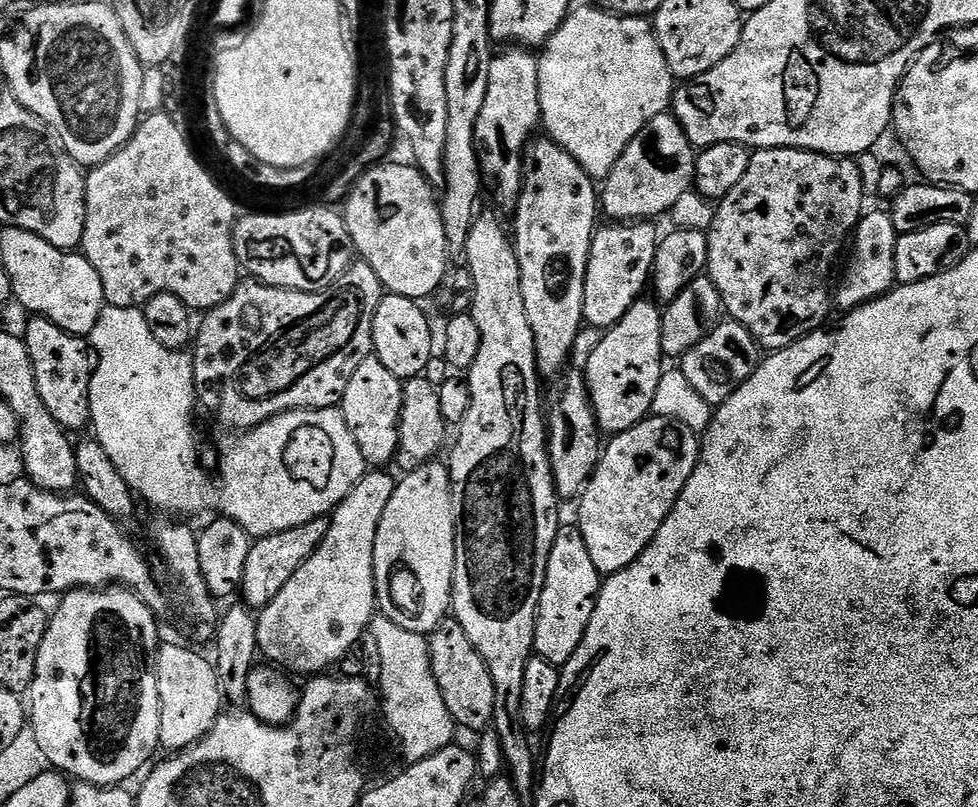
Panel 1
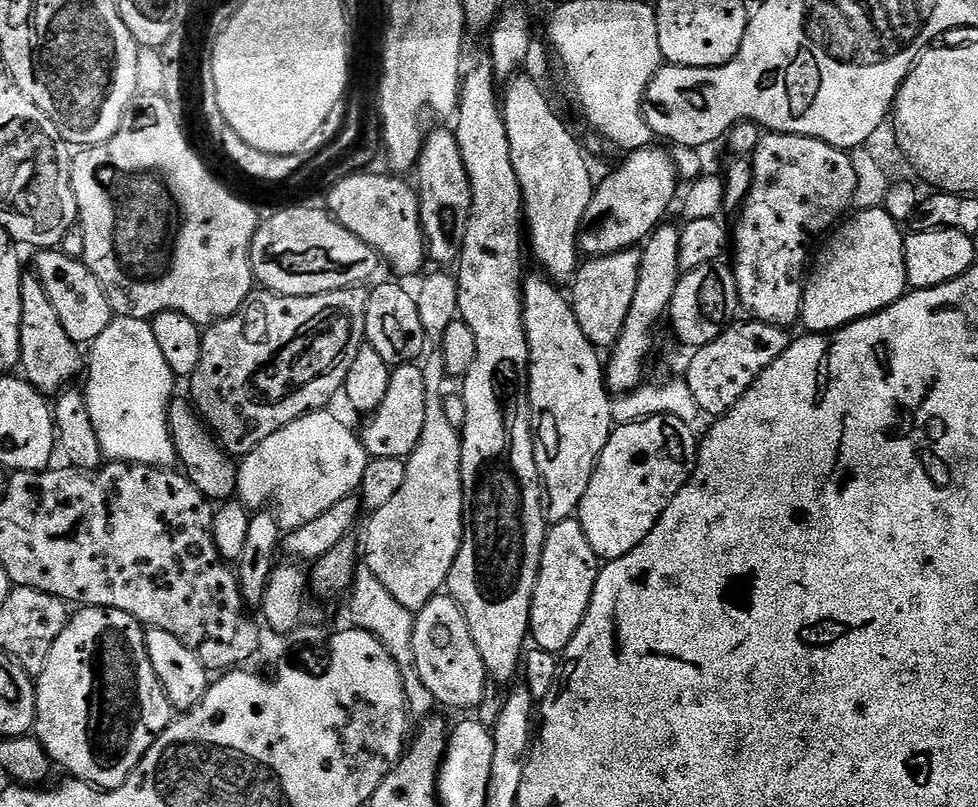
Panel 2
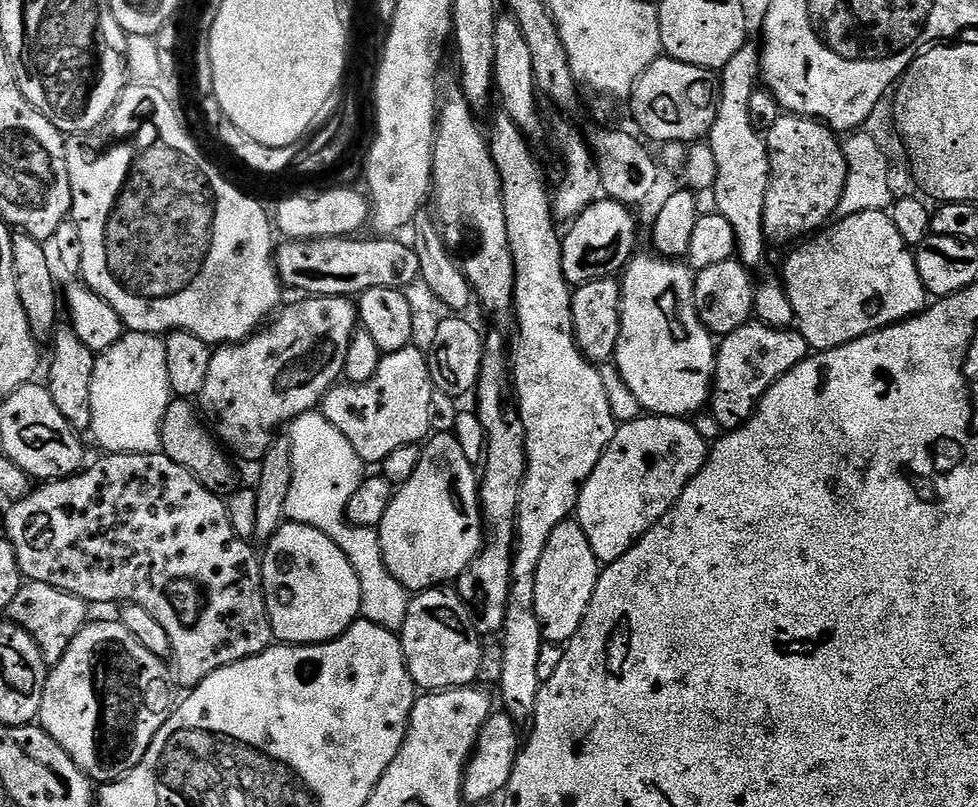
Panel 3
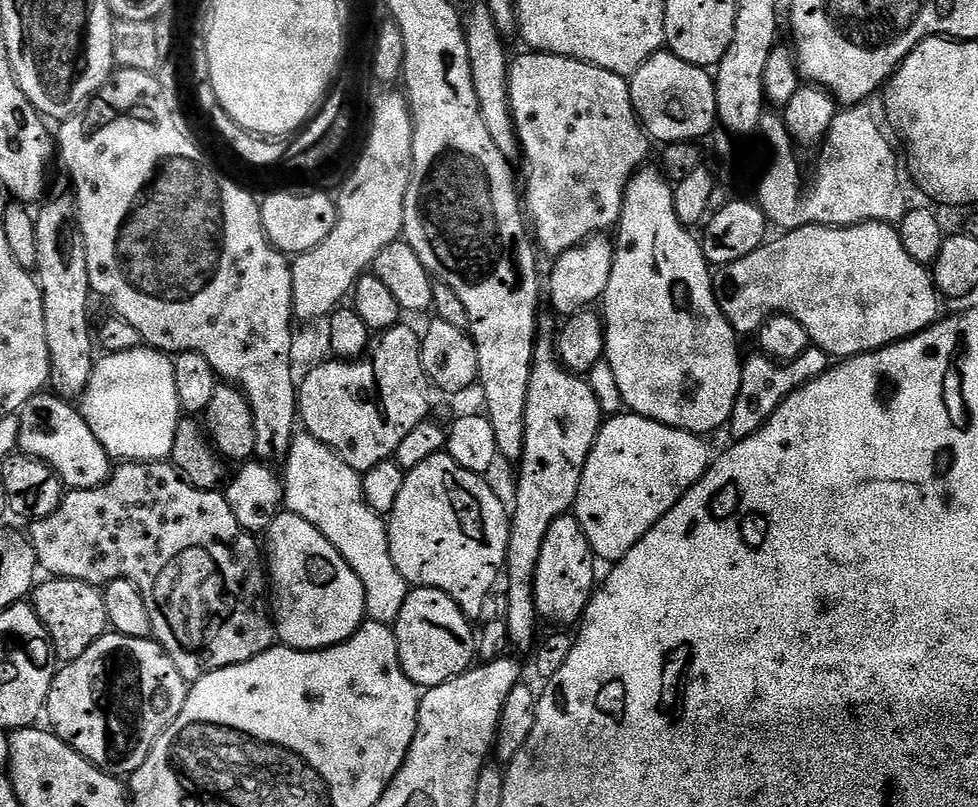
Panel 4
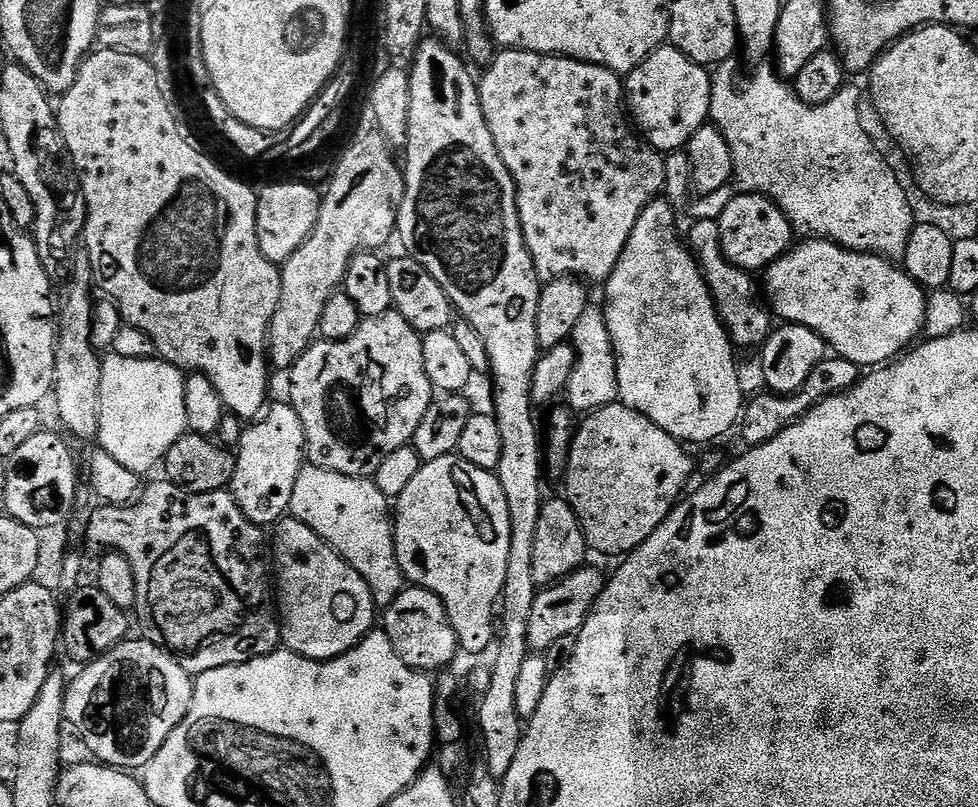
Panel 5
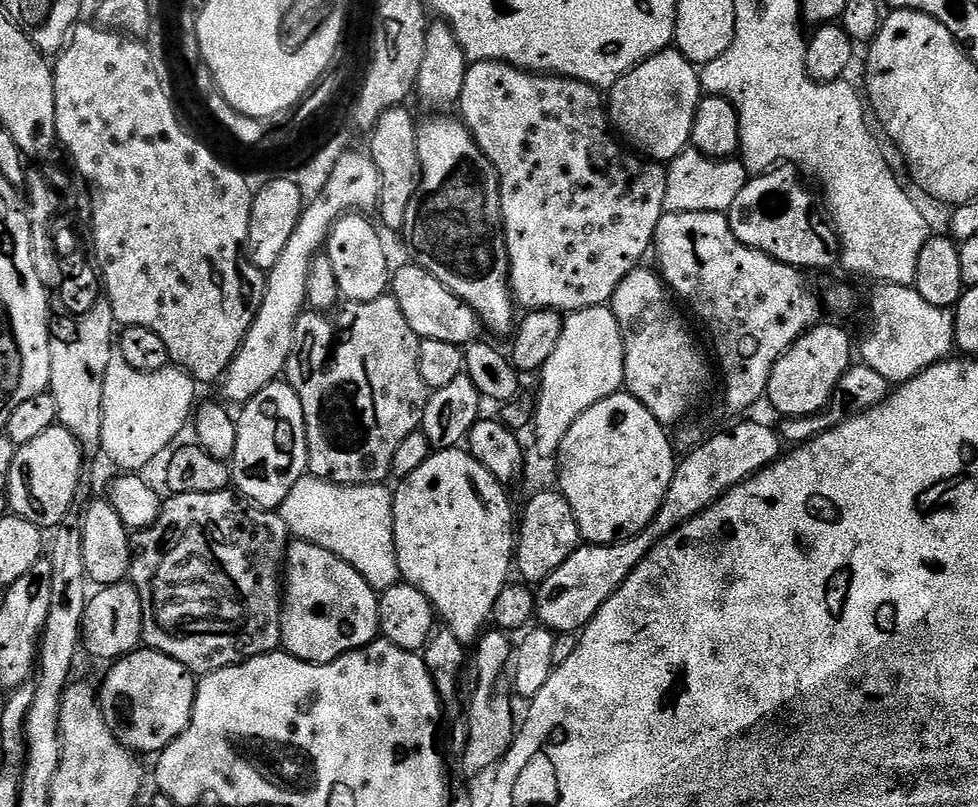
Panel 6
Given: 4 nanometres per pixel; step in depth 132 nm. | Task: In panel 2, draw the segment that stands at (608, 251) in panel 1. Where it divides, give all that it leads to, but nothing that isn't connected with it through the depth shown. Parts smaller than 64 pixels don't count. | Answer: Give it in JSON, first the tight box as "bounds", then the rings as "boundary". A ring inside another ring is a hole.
{"bounds":[570,248,640,350],"boundary":[[[627,248],[609,256],[594,256],[577,267],[571,281],[570,303],[578,318],[578,326],[582,326],[582,334],[586,334],[597,350],[611,350],[622,334],[630,302],[634,302],[634,290],[638,290],[639,269],[640,253],[636,248]]]}

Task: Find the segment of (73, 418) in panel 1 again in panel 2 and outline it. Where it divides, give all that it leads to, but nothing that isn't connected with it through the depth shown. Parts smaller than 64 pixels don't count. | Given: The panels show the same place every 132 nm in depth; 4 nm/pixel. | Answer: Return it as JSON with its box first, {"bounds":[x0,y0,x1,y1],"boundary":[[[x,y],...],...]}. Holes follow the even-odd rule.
{"bounds":[19,270,81,394],"boundary":[[[28,270],[21,275],[20,297],[22,298],[22,322],[20,323],[19,367],[24,368],[23,379],[33,384],[39,392],[59,394],[75,381],[72,379],[79,372],[81,375],[81,345],[75,344],[70,334],[66,334],[66,326],[62,326],[58,313],[46,295],[46,288],[36,277],[35,271]]]}

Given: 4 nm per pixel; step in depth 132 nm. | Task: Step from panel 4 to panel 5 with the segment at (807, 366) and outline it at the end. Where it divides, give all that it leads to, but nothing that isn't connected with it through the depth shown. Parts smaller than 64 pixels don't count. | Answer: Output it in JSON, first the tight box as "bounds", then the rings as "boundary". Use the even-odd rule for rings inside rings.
{"bounds":[739,354,861,448],"boundary":[[[835,354],[829,355],[822,362],[818,362],[814,370],[810,370],[810,378],[806,378],[806,382],[798,386],[798,390],[790,394],[764,390],[761,391],[761,396],[756,396],[753,400],[751,397],[742,413],[742,427],[739,429],[741,438],[745,440],[748,448],[756,448],[759,444],[770,442],[770,438],[778,438],[782,430],[786,430],[795,420],[805,416],[814,406],[818,406],[818,402],[831,396],[839,396],[841,392],[847,392],[854,387],[861,375],[861,368],[854,362]]]}

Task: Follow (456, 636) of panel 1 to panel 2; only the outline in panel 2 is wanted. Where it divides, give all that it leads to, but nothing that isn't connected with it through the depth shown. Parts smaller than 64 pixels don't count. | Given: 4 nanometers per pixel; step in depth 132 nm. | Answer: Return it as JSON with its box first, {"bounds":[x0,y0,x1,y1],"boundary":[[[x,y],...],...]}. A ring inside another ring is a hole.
{"bounds":[412,594,490,714],"boundary":[[[437,594],[426,602],[421,612],[415,613],[416,625],[412,649],[414,650],[414,671],[430,690],[437,705],[457,708],[460,714],[471,713],[482,702],[486,686],[490,683],[488,671],[470,638],[470,626],[458,606],[458,602],[447,594]]]}

